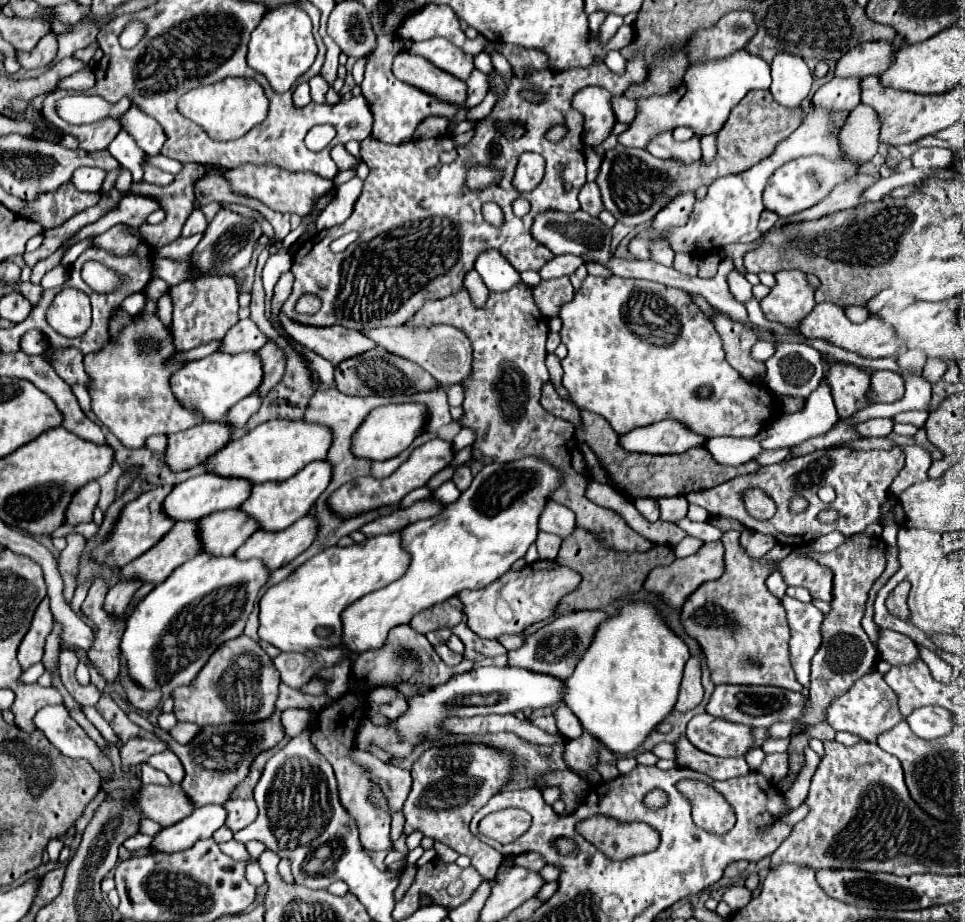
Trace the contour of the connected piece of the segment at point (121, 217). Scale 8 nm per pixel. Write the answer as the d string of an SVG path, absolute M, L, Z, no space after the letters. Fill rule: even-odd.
M124 196L118 204L118 210L112 210L108 214L104 214L100 220L96 220L94 224L84 226L74 238L68 240L68 244L64 244L62 248L68 248L84 238L88 238L90 234L102 234L108 228L116 226L116 224L128 224L132 228L140 228L146 222L146 216L154 210L158 210L160 206L156 204L156 200L152 198L144 198L144 196Z

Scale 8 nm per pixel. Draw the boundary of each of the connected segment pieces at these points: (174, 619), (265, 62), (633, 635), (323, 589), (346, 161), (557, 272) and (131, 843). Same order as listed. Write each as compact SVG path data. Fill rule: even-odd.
M198 554L196 558L178 566L168 580L158 584L132 612L122 636L122 656L126 662L128 678L146 690L162 688L170 694L178 686L190 684L212 652L226 640L238 638L244 632L246 620L254 608L260 588L268 582L270 570L262 560L238 560L236 556Z
M284 4L276 10L270 10L252 32L246 60L250 68L266 76L274 92L286 92L312 66L316 52L318 48L312 36L312 22L308 14L296 8L296 4Z
M628 600L618 608L614 616L598 626L590 648L578 662L574 674L566 680L564 702L580 718L584 730L596 736L612 752L634 752L650 734L650 730L664 720L676 704L678 688L682 680L682 670L690 658L686 642L666 624L660 610L642 600Z
M402 530L392 534L382 534L368 538L360 544L346 548L330 546L328 550L316 554L306 564L302 564L290 578L266 590L260 600L260 638L274 644L282 652L308 652L320 648L320 644L330 644L330 648L340 646L342 620L340 614L346 606L358 598L388 586L390 582L404 576L410 566L410 552L402 548ZM316 626L332 626L334 636L318 638L314 634Z
M338 144L338 146L334 146L334 150L330 152L330 156L332 156L332 160L336 162L336 166L338 166L338 170L348 170L356 160L346 152L346 148L342 146L342 144Z
M554 256L550 260L550 264L542 266L540 268L540 278L542 280L550 280L550 278L562 278L562 276L570 276L580 264L584 264L582 258L576 258L576 256Z
M138 834L138 836L132 836L124 842L124 848L126 850L142 850L142 848L150 848L154 836L146 836L146 834Z

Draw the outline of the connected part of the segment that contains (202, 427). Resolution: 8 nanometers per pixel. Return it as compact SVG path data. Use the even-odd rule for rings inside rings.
M226 422L198 424L190 430L168 436L166 464L172 470L188 470L202 464L210 454L224 448L230 442L232 426Z

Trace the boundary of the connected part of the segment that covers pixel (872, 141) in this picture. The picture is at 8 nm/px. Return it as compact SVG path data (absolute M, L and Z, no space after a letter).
M858 104L850 112L850 118L840 134L842 148L848 154L848 158L856 160L858 164L868 162L878 150L880 144L878 132L880 132L878 114L870 106Z

